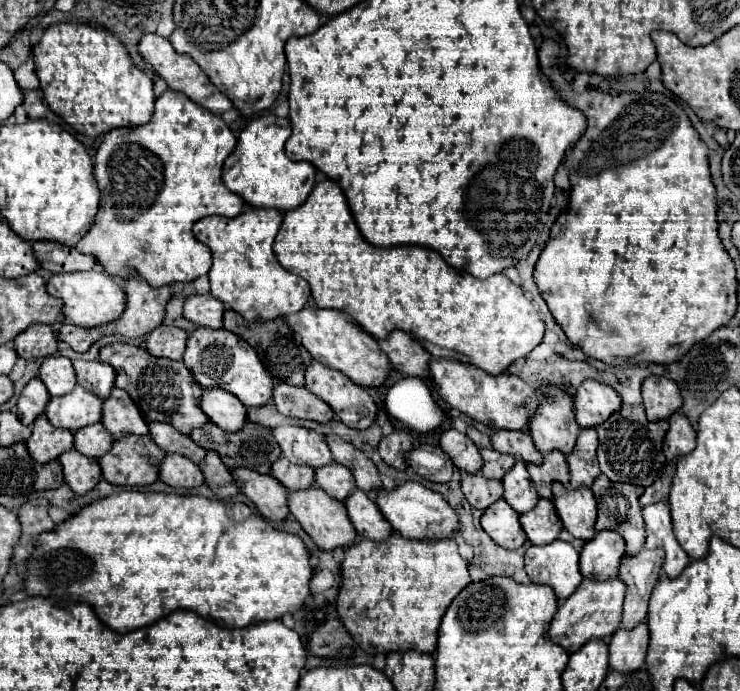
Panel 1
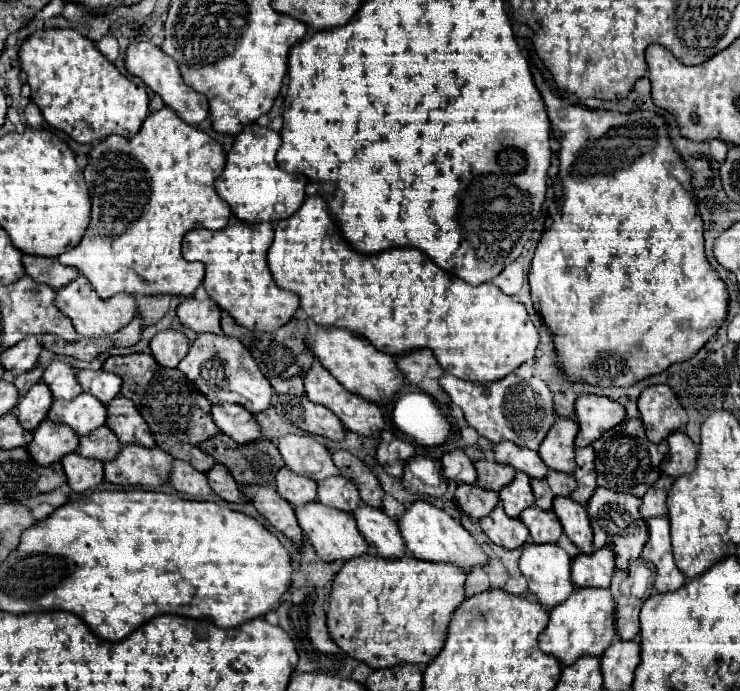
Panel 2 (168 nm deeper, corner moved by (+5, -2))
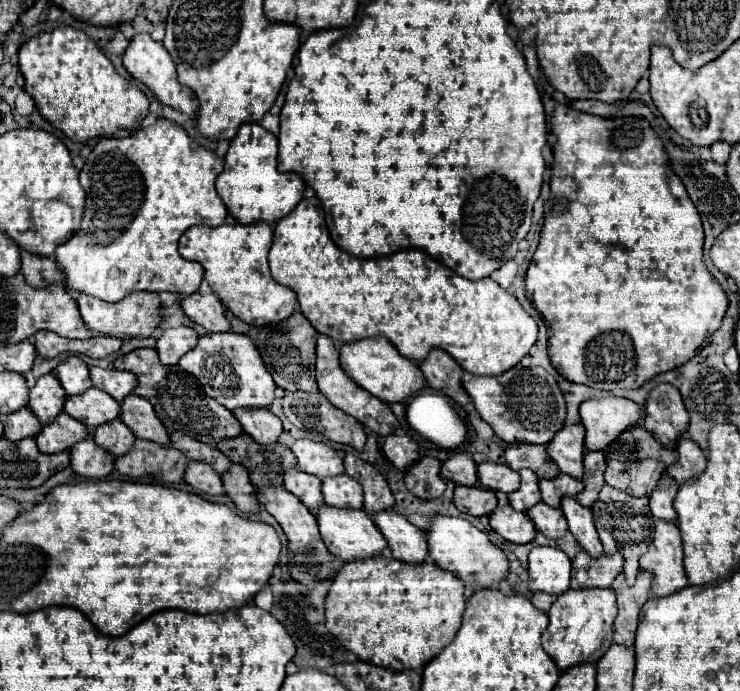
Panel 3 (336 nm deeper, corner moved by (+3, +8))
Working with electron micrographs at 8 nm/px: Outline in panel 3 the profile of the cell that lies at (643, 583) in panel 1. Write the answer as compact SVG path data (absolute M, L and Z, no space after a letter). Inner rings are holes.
M640 571L636 583L626 585L626 577L618 575L612 583L612 589L618 597L618 617L614 621L614 643L622 647L634 645L634 633L638 625L638 613L648 599L652 575L648 571Z

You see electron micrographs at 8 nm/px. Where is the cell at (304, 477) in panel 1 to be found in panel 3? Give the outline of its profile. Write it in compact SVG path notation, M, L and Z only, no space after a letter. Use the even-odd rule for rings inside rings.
M288 469L284 475L284 489L296 495L308 509L318 509L324 505L322 493L320 493L322 481L314 475L306 475L298 469Z

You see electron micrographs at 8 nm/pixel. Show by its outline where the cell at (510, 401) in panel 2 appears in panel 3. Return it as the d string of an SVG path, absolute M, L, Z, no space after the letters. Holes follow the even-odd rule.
M516 365L510 371L494 377L468 375L462 381L466 393L472 397L480 417L494 429L494 433L510 443L534 443L546 445L562 427L566 419L564 395L556 379L542 367Z

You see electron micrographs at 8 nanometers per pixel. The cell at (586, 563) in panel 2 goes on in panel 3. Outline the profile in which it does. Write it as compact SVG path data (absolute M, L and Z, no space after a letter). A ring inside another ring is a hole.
M580 551L574 559L572 559L572 589L580 589L580 587L610 587L612 581L618 577L618 573L622 573L624 567L624 559L620 557L620 553L614 555L602 555L602 557L590 557L586 551ZM578 569L586 569L588 579L584 583L576 581L576 573Z

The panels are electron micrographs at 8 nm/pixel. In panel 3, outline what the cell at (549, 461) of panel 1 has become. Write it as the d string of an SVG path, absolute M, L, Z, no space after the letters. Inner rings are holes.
M560 473L560 477L556 477L556 479L550 479L550 481L542 479L542 481L540 481L542 501L544 501L546 505L550 505L550 507L560 507L562 497L566 497L566 495L574 497L574 495L580 493L582 489L584 489L584 483L582 483L582 481L572 479L572 477L568 477L568 475L564 475L564 473Z

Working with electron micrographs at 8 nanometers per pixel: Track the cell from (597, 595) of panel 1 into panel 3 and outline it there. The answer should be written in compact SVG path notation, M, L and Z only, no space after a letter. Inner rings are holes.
M570 589L552 603L550 625L542 635L542 647L560 671L578 663L596 663L612 645L612 625L616 619L616 597L612 589Z

